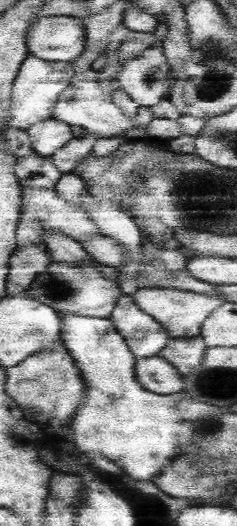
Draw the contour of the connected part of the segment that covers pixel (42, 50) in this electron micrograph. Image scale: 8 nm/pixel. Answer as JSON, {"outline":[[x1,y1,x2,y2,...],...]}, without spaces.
{"outline":[[71,16,41,17,26,29,28,51,49,61,72,61,86,45,86,31]]}

